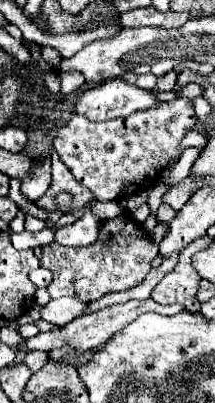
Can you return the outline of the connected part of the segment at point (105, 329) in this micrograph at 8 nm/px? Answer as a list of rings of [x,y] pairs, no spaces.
[[[146,299],[146,301],[128,301],[128,303],[122,303],[122,305],[112,305],[112,307],[106,307],[106,309],[100,309],[96,313],[90,313],[90,315],[82,315],[78,319],[74,319],[72,323],[64,325],[64,327],[58,327],[54,331],[48,331],[48,333],[38,333],[36,337],[28,339],[20,349],[24,351],[32,351],[32,349],[38,349],[38,351],[50,351],[50,349],[56,349],[60,345],[76,345],[76,349],[92,349],[100,343],[104,343],[108,337],[112,337],[112,333],[116,333],[116,329],[122,329],[124,325],[128,325],[130,321],[134,321],[140,313],[146,313],[146,311],[154,311],[154,313],[160,313],[160,315],[176,315],[180,311],[188,311],[184,305],[180,307],[178,303],[176,305],[160,305],[152,299]]]

